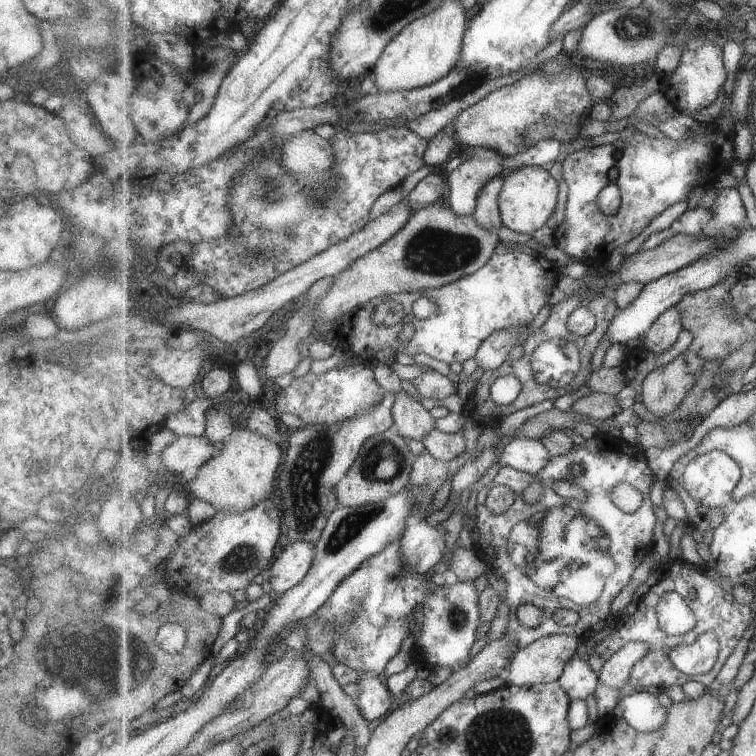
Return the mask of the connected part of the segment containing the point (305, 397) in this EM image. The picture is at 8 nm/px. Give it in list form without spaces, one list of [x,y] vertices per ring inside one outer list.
[[[369,365],[334,367],[325,374],[309,372],[293,379],[287,388],[275,395],[275,410],[297,416],[305,425],[323,424],[327,427],[368,413],[384,396],[385,390],[375,380]]]

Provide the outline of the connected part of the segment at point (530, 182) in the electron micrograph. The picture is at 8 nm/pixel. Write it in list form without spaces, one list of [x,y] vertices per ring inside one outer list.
[[[526,165],[502,179],[500,212],[505,227],[523,234],[533,234],[543,228],[559,202],[559,182],[539,165]]]

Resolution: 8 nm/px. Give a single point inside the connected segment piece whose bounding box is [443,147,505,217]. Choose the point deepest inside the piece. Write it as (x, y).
(466, 182)

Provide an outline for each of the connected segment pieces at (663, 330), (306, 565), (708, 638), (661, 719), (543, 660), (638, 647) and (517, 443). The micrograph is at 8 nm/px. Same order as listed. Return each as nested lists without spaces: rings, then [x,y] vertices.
[[[676,306],[668,309],[647,332],[642,346],[654,354],[664,354],[671,350],[675,342],[679,341],[679,334],[684,329],[682,320],[680,309]]]
[[[298,541],[283,548],[279,558],[271,564],[270,584],[278,595],[292,590],[307,577],[316,558],[316,546]]]
[[[713,631],[701,634],[695,643],[680,645],[669,652],[669,660],[686,676],[710,672],[720,658],[720,641]]]
[[[636,691],[631,696],[618,700],[624,712],[624,719],[636,723],[639,730],[649,733],[660,729],[668,718],[667,708],[661,706],[657,695],[649,691]]]
[[[552,635],[533,642],[530,646],[521,647],[512,658],[506,675],[508,685],[534,686],[537,684],[550,684],[557,681],[564,674],[568,663],[574,658],[579,643],[584,640],[582,636]]]
[[[630,641],[622,649],[613,653],[603,663],[599,673],[600,682],[603,685],[618,690],[630,683],[633,668],[648,654],[648,645],[640,641]]]
[[[513,438],[499,450],[496,464],[517,471],[539,475],[549,464],[552,455],[540,440]]]

